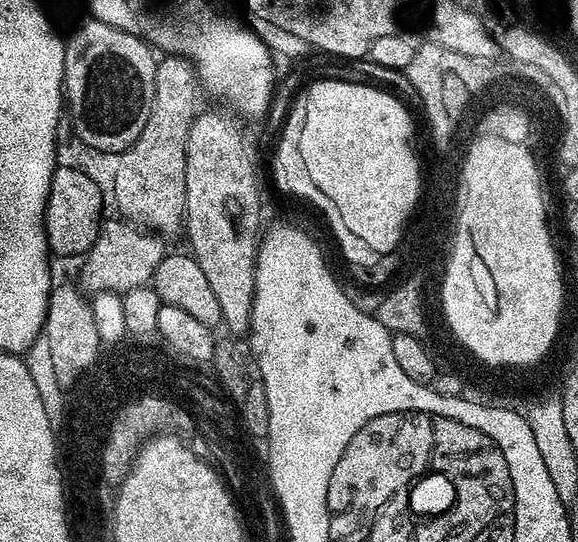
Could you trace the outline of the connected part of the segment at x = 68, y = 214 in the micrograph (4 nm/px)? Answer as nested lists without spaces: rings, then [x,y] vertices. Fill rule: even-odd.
[[[57,165],[56,171],[52,173],[46,215],[48,246],[53,255],[61,254],[64,258],[72,258],[75,254],[87,255],[100,238],[102,219],[105,217],[104,200],[106,194],[85,173]]]

